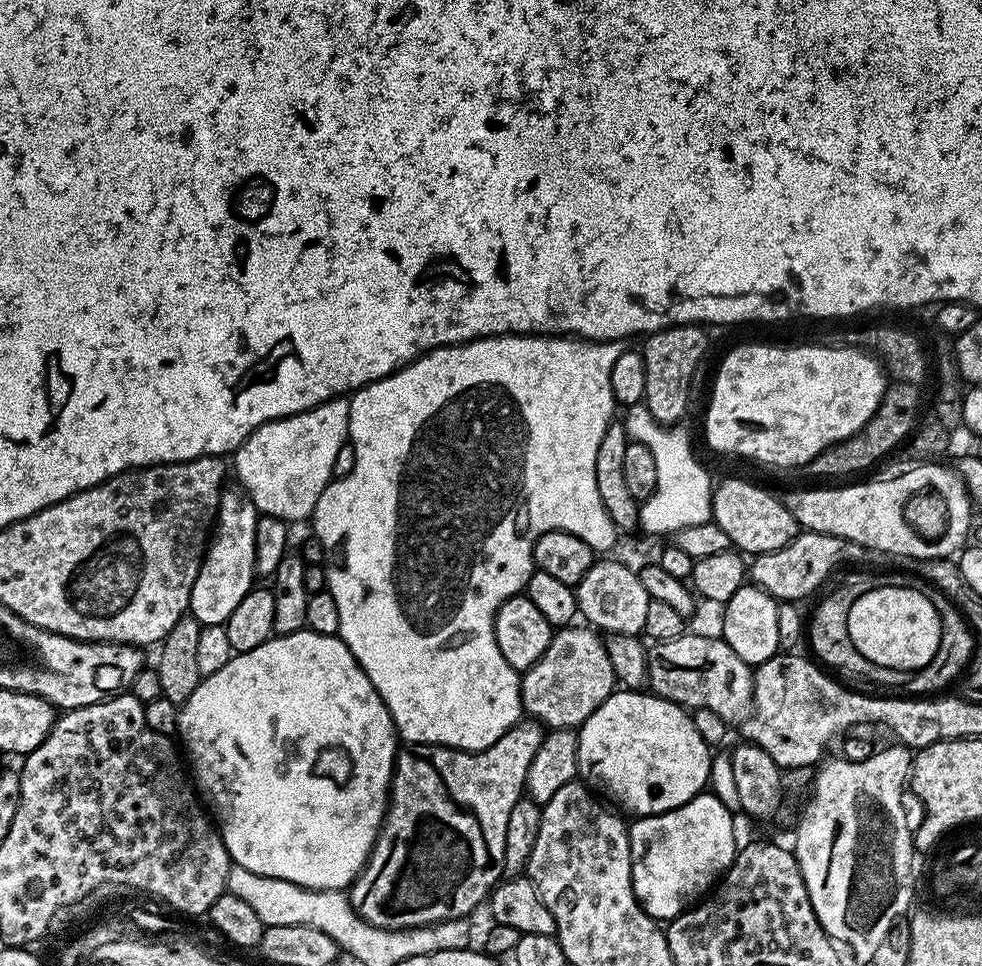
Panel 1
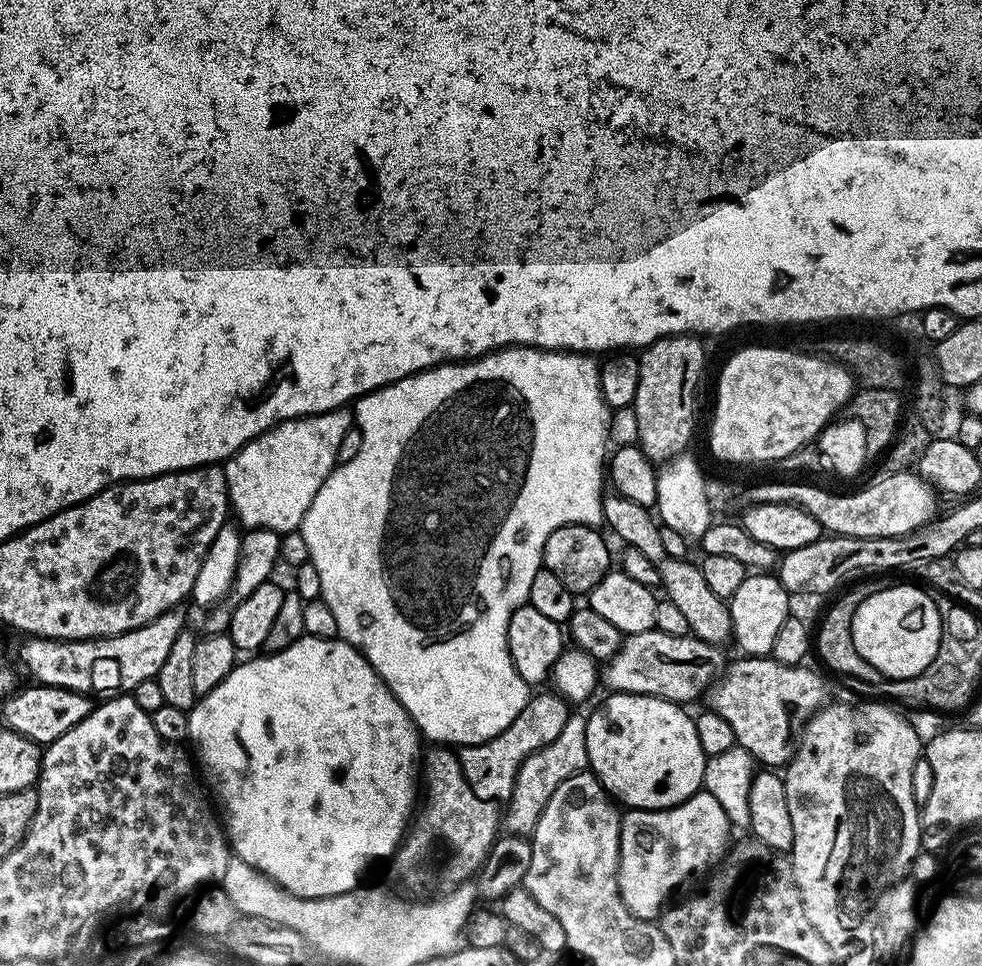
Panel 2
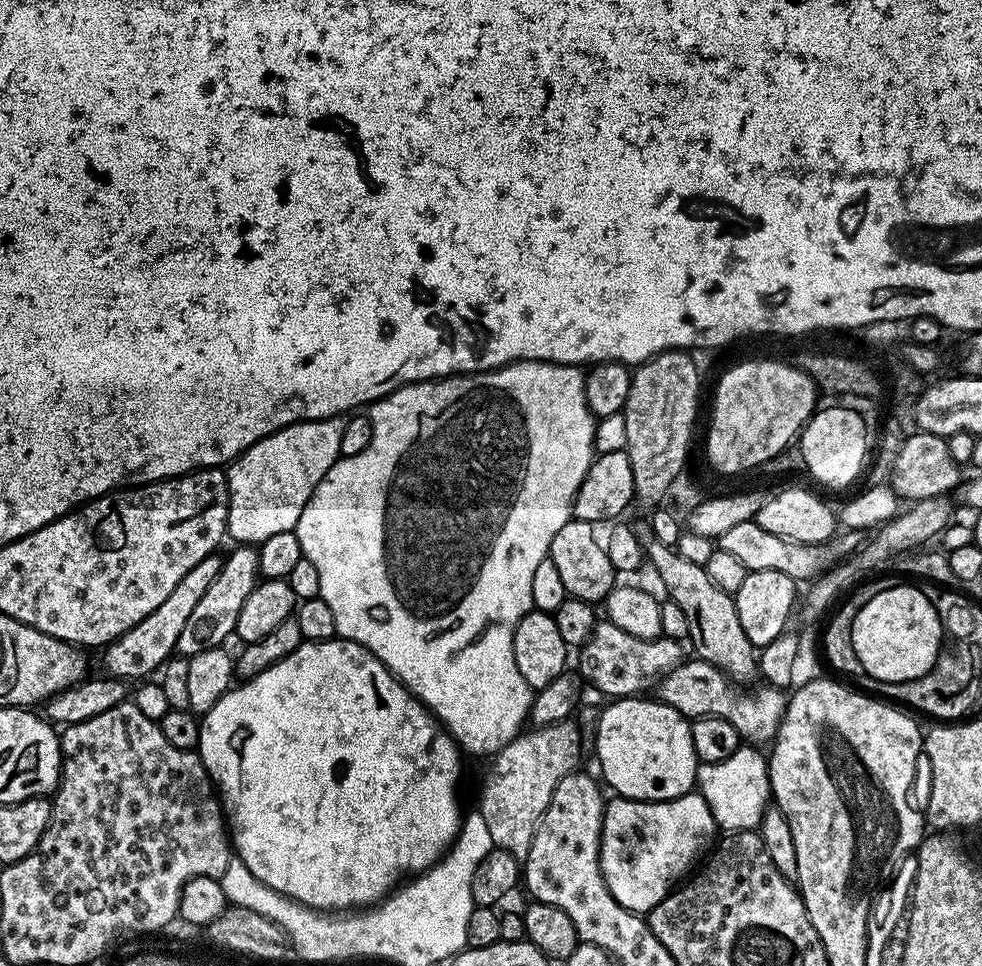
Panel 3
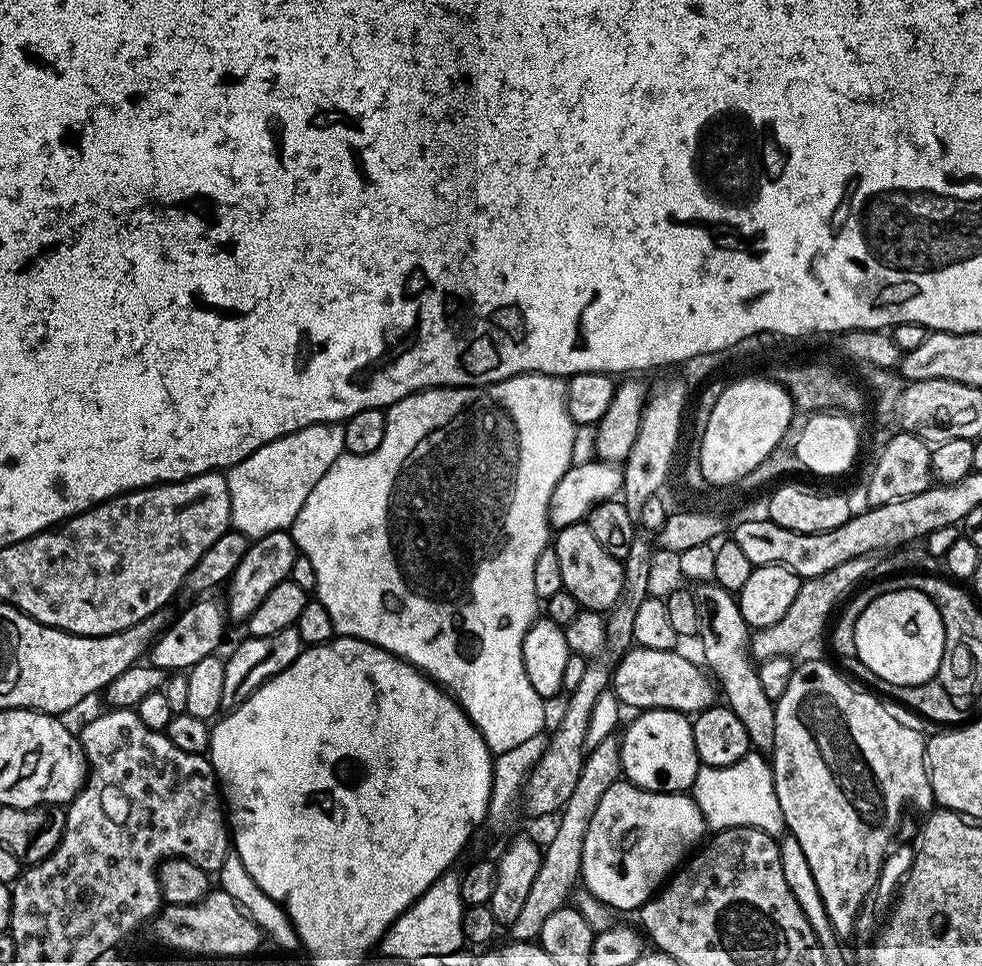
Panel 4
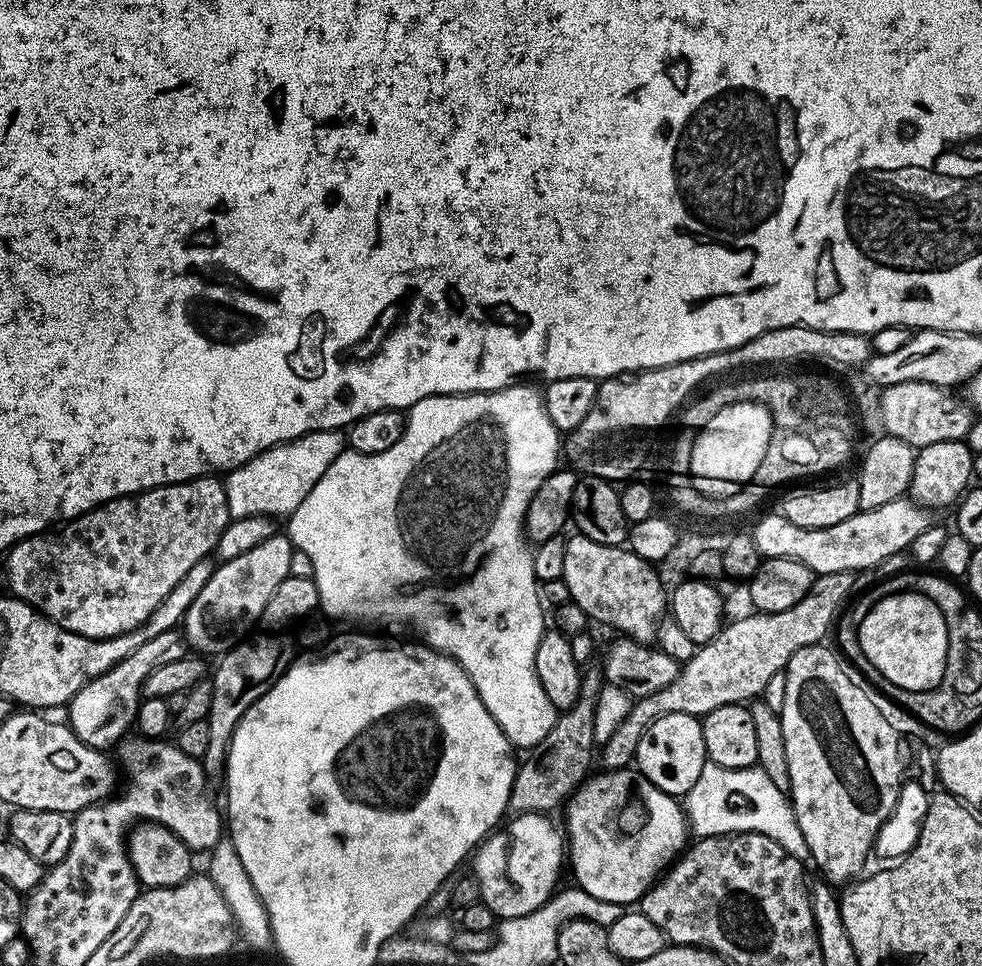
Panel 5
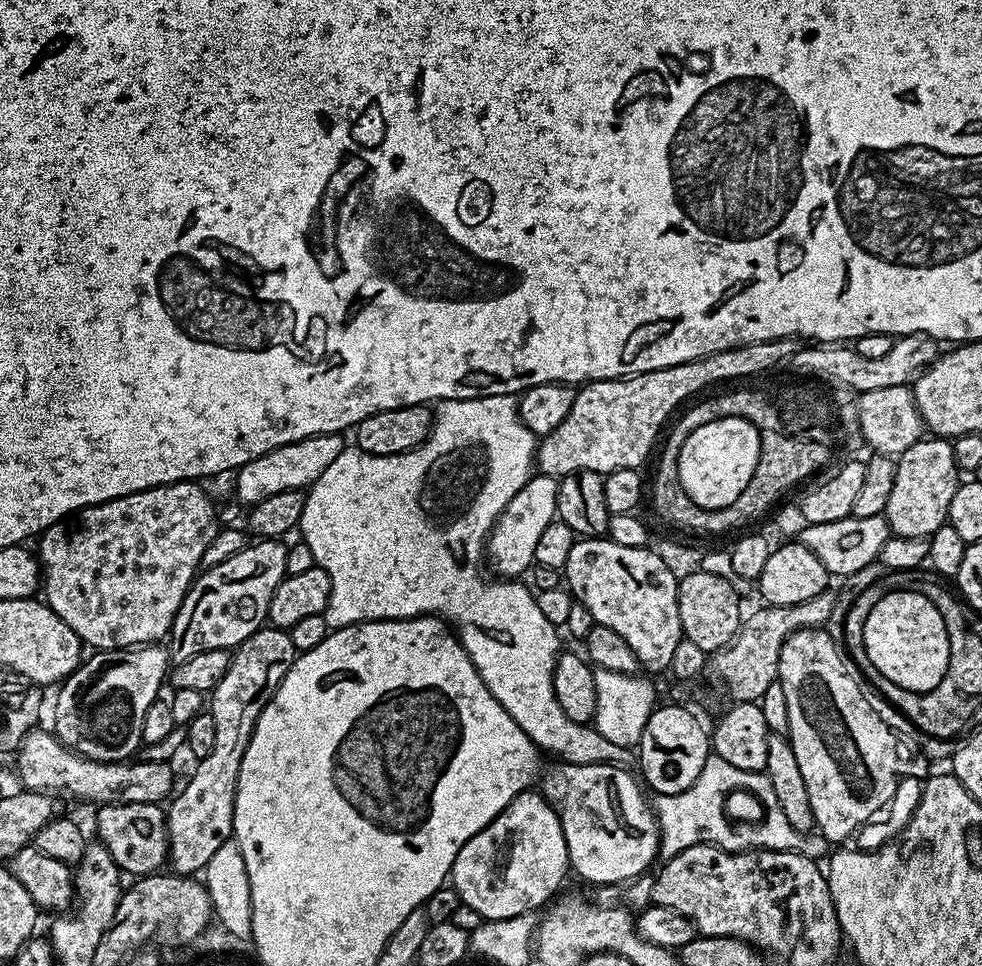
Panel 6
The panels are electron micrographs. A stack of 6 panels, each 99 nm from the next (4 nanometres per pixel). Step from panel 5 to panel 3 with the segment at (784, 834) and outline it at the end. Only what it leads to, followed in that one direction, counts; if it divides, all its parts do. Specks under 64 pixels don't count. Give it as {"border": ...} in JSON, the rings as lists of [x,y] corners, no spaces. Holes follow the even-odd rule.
{"border":[[[742,746],[726,762],[700,764],[696,770],[696,784],[700,797],[710,806],[717,825],[728,832],[759,829],[764,811],[770,807],[768,762],[765,753],[756,746]]]}

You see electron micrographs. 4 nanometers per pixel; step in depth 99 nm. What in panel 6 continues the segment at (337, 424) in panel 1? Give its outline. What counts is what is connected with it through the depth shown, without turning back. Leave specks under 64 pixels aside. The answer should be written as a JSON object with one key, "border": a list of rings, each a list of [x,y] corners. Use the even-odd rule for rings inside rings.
{"border":[[[327,432],[321,436],[308,436],[305,440],[290,442],[281,448],[270,450],[250,462],[246,462],[235,473],[236,496],[251,506],[270,498],[270,494],[282,494],[282,490],[307,490],[315,480],[342,454],[346,447],[345,437],[339,432]]]}

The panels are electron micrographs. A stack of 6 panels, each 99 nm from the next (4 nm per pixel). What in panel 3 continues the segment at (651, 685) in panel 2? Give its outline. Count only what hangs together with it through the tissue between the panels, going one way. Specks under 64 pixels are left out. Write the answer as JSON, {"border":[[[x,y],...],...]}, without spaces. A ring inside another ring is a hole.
{"border":[[[604,618],[593,628],[590,638],[584,643],[583,648],[579,649],[580,665],[578,671],[585,685],[597,688],[602,695],[608,696],[604,698],[632,698],[643,688],[648,688],[657,683],[660,677],[665,676],[670,670],[674,670],[686,659],[684,653],[685,645],[679,640],[669,640],[661,638],[658,640],[643,640],[642,638],[634,638],[634,634],[626,634],[626,630],[622,630],[618,626],[614,626],[612,621]]]}

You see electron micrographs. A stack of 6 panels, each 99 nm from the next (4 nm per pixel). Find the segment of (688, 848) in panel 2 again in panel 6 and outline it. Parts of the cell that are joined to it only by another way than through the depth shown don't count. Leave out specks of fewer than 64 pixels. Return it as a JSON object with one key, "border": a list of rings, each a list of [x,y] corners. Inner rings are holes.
{"border":[[[567,762],[557,763],[557,768],[553,772],[548,772],[544,776],[544,788],[542,795],[547,800],[549,806],[556,811],[556,816],[560,820],[560,825],[566,838],[568,847],[568,863],[573,873],[577,872],[584,880],[589,880],[595,886],[619,886],[627,881],[634,880],[638,876],[645,875],[649,871],[648,867],[652,864],[652,859],[657,859],[658,849],[660,847],[660,830],[656,822],[656,814],[650,800],[644,797],[645,789],[641,781],[635,775],[631,776],[624,768],[615,768],[615,763],[606,764],[570,764]]]}

